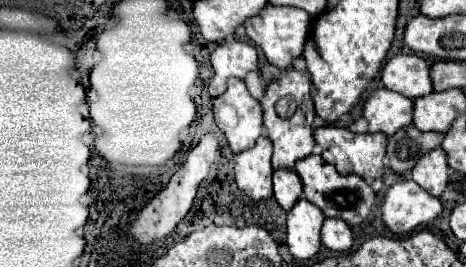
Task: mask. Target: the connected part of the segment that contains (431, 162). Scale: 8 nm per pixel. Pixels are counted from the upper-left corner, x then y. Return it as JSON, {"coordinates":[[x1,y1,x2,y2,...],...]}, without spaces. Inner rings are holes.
{"coordinates":[[436,148,436,150,424,154,424,158,420,158,420,162,414,166,412,178,426,192,440,196,448,184,448,156,446,156,446,152,442,148]]}

